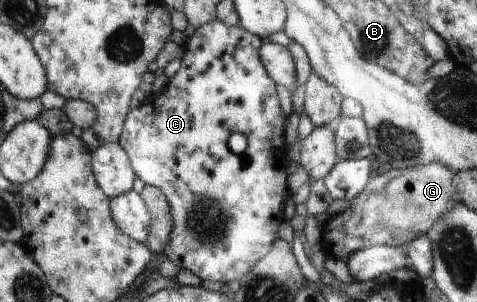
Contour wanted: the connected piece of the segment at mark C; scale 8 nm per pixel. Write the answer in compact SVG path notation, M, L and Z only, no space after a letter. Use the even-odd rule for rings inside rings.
M214 20L206 23L205 26L198 29L191 29L188 32L188 39L183 46L181 67L178 72L171 77L166 83L165 90L158 96L147 98L147 100L139 107L131 109L129 117L126 118L124 124L124 133L121 134L119 143L129 155L132 161L133 170L136 175L141 177L145 185L152 185L161 188L168 197L170 207L173 214L173 231L172 237L169 239L169 245L165 247L163 253L174 265L178 265L182 269L188 269L206 281L214 281L216 283L230 283L230 281L241 281L246 273L252 269L252 266L259 260L269 254L272 250L272 243L276 239L278 227L284 221L284 201L290 197L288 189L286 189L286 179L288 179L288 159L286 159L286 149L284 149L284 117L278 105L278 97L276 97L276 85L273 78L265 69L262 63L260 49L263 43L261 37L251 34L240 25L230 27L229 24L222 23L222 20ZM238 131L242 133L248 141L248 146L244 155L234 155L230 153L228 147L228 137Z

